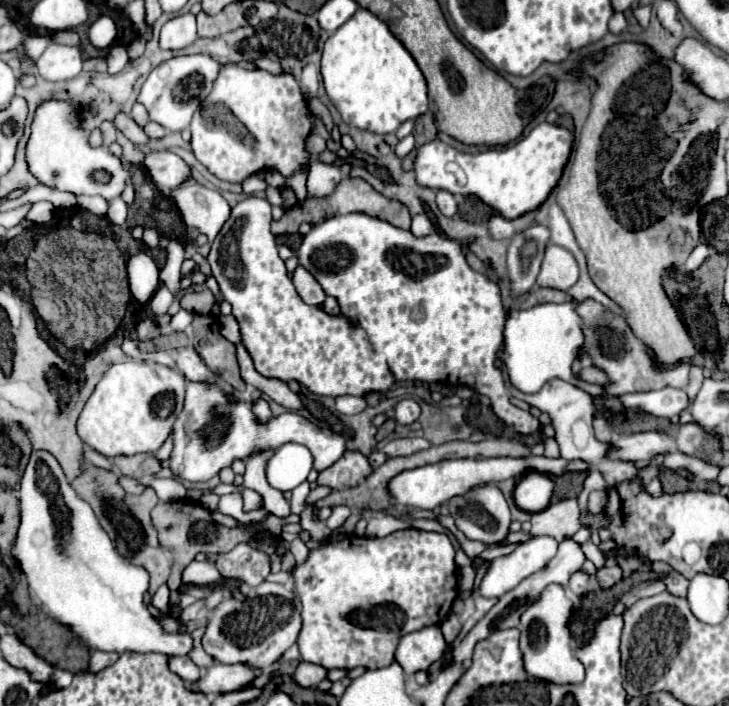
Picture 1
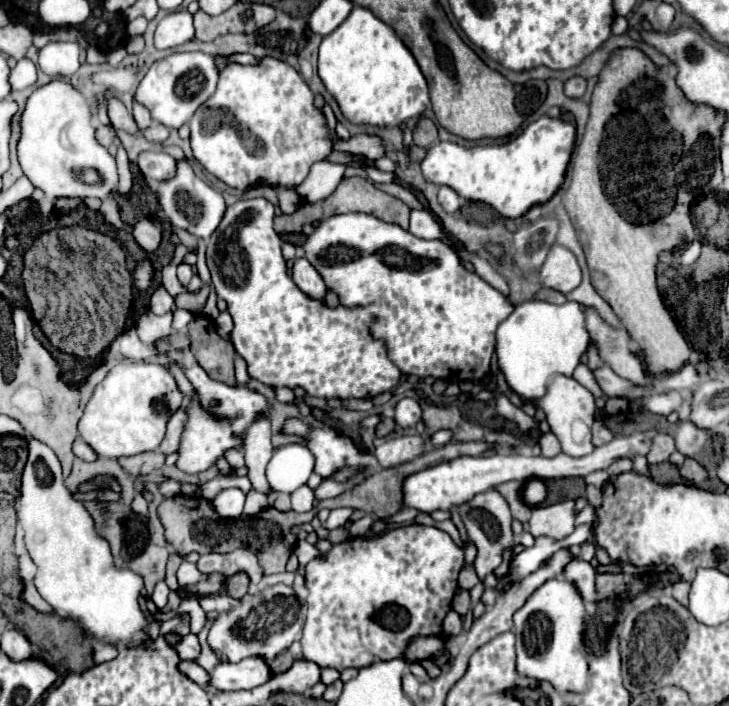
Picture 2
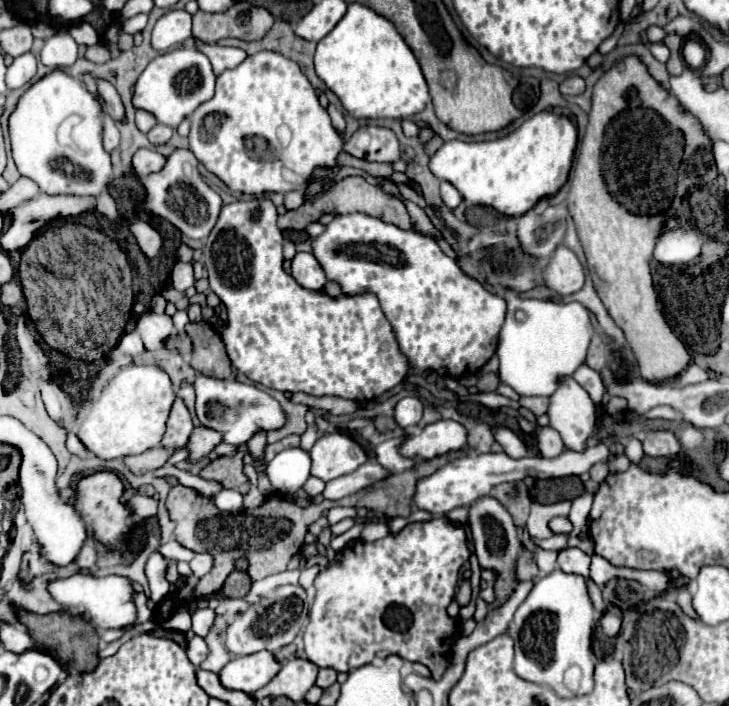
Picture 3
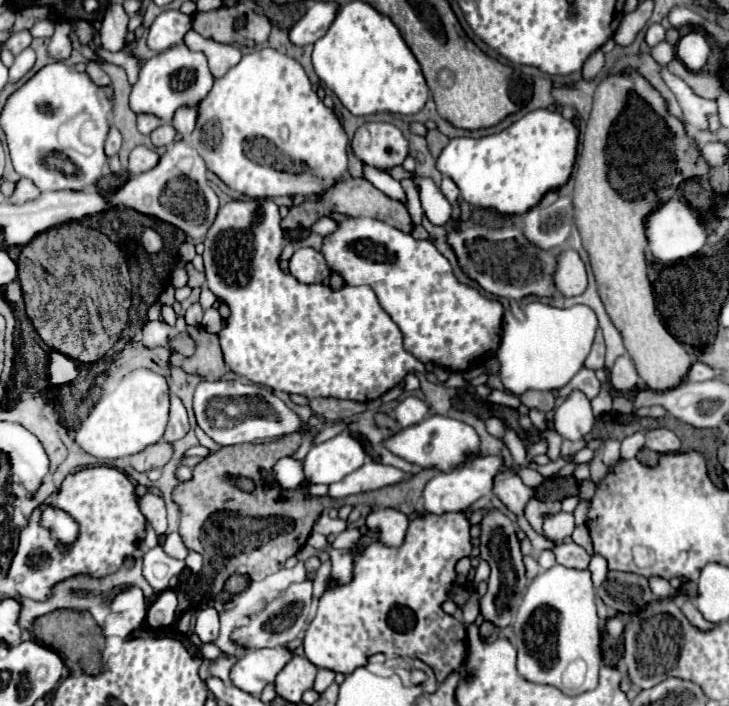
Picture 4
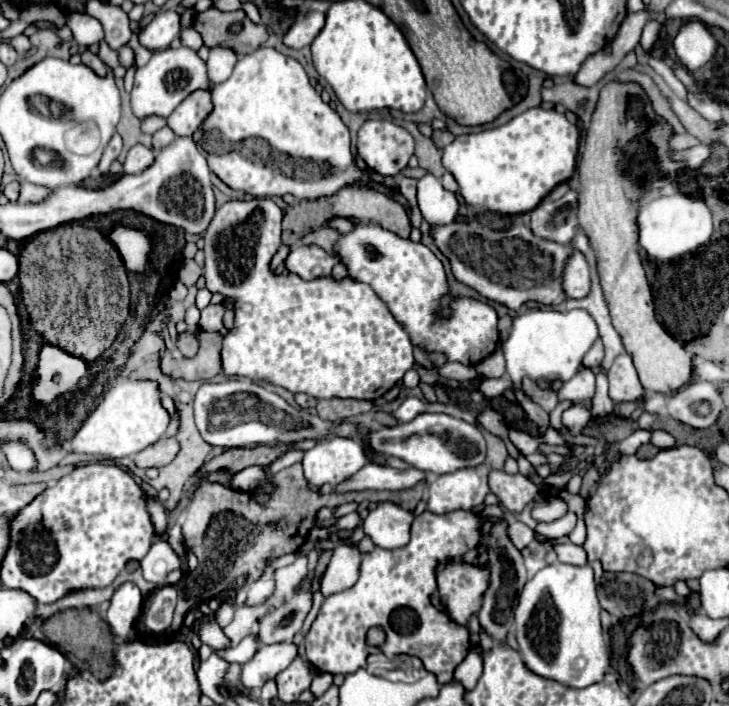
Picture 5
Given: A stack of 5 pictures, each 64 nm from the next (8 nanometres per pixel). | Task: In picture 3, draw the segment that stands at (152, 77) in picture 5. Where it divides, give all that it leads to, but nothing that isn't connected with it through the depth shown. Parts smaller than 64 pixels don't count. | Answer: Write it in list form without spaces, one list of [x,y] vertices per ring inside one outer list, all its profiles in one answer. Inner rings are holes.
[[[180,48],[154,58],[146,66],[134,86],[132,102],[136,108],[144,108],[146,112],[154,114],[160,124],[178,128],[184,118],[188,118],[202,102],[214,96],[214,84],[216,74],[212,72],[208,56],[196,48]]]

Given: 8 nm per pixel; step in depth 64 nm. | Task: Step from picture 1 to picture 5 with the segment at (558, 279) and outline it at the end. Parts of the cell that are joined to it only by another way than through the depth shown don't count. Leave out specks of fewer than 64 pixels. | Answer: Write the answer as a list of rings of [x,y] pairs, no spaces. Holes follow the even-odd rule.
[[[572,252],[564,264],[562,290],[568,298],[584,298],[590,292],[590,270],[582,252]]]

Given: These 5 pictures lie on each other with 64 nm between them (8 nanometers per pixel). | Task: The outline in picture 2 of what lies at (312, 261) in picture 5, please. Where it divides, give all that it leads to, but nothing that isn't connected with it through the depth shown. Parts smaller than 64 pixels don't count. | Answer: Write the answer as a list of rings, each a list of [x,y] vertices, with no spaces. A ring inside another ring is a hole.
[[[304,258],[296,260],[296,264],[292,268],[292,280],[308,298],[324,300],[324,296],[326,296],[324,280],[320,280],[320,274],[308,264],[308,260],[304,260]]]

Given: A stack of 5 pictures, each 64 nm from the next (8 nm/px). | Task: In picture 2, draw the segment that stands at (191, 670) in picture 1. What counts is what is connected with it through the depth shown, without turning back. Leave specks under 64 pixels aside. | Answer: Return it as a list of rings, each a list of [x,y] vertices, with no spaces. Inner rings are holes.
[[[184,660],[178,664],[178,670],[188,676],[192,682],[196,682],[200,688],[208,688],[208,672],[204,668],[200,668],[196,662],[192,660]]]

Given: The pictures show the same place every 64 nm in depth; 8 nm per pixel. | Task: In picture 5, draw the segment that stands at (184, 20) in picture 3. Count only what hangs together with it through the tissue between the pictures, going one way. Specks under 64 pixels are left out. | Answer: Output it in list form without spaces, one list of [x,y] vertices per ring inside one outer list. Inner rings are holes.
[[[168,10],[154,16],[144,30],[138,30],[138,38],[142,46],[146,46],[152,52],[158,52],[166,50],[172,44],[172,40],[180,36],[180,30],[182,30],[180,14]]]

